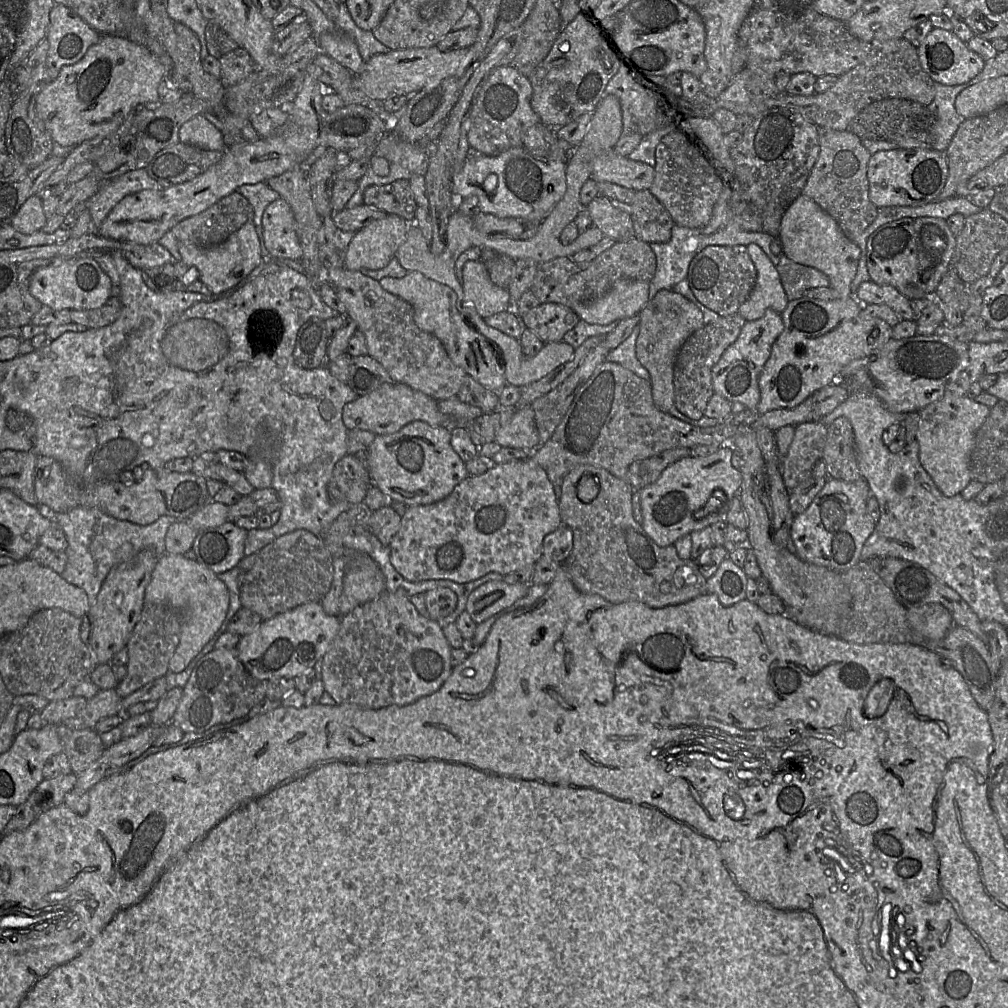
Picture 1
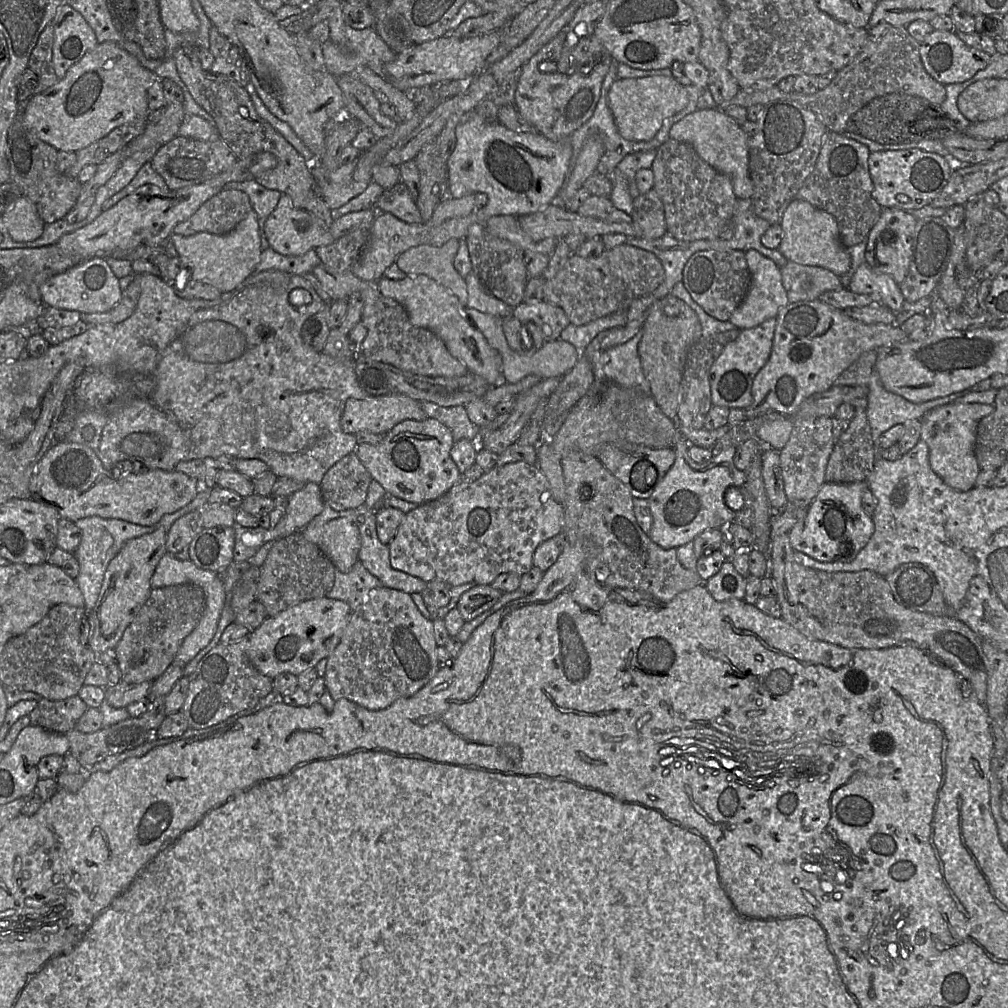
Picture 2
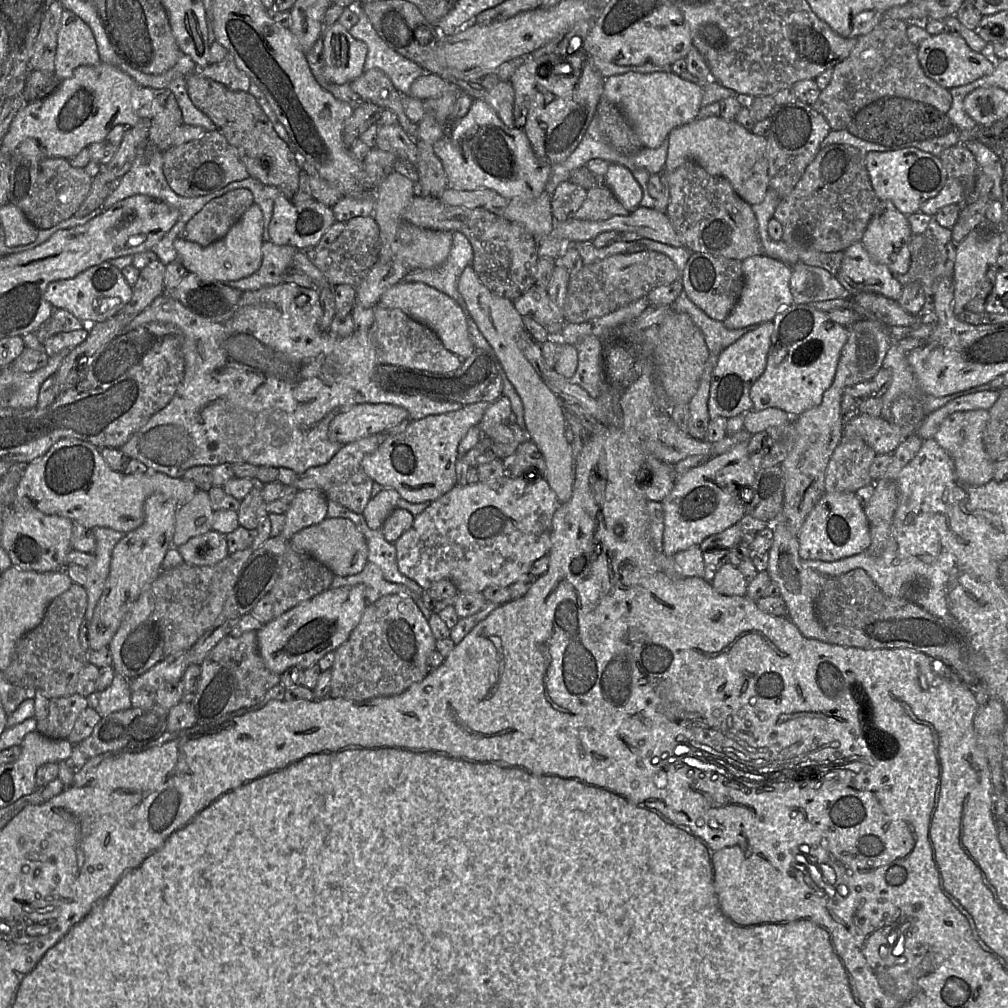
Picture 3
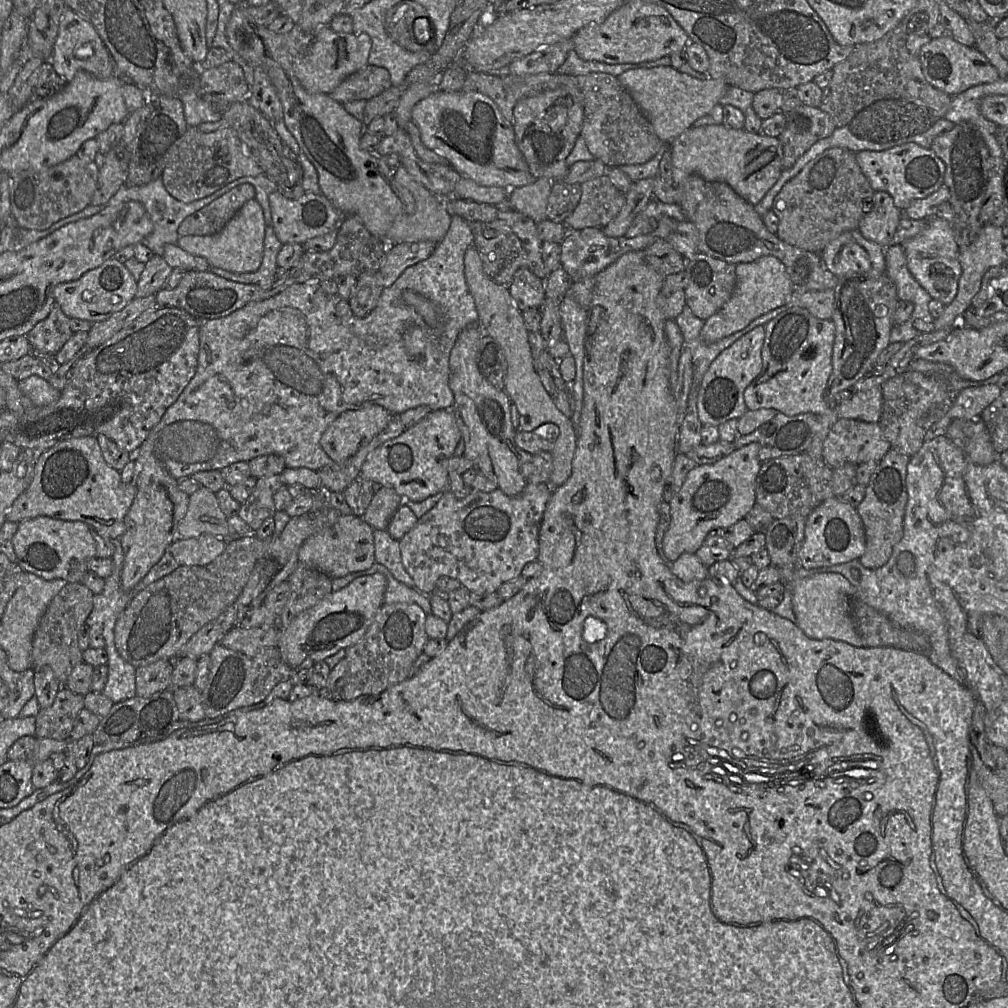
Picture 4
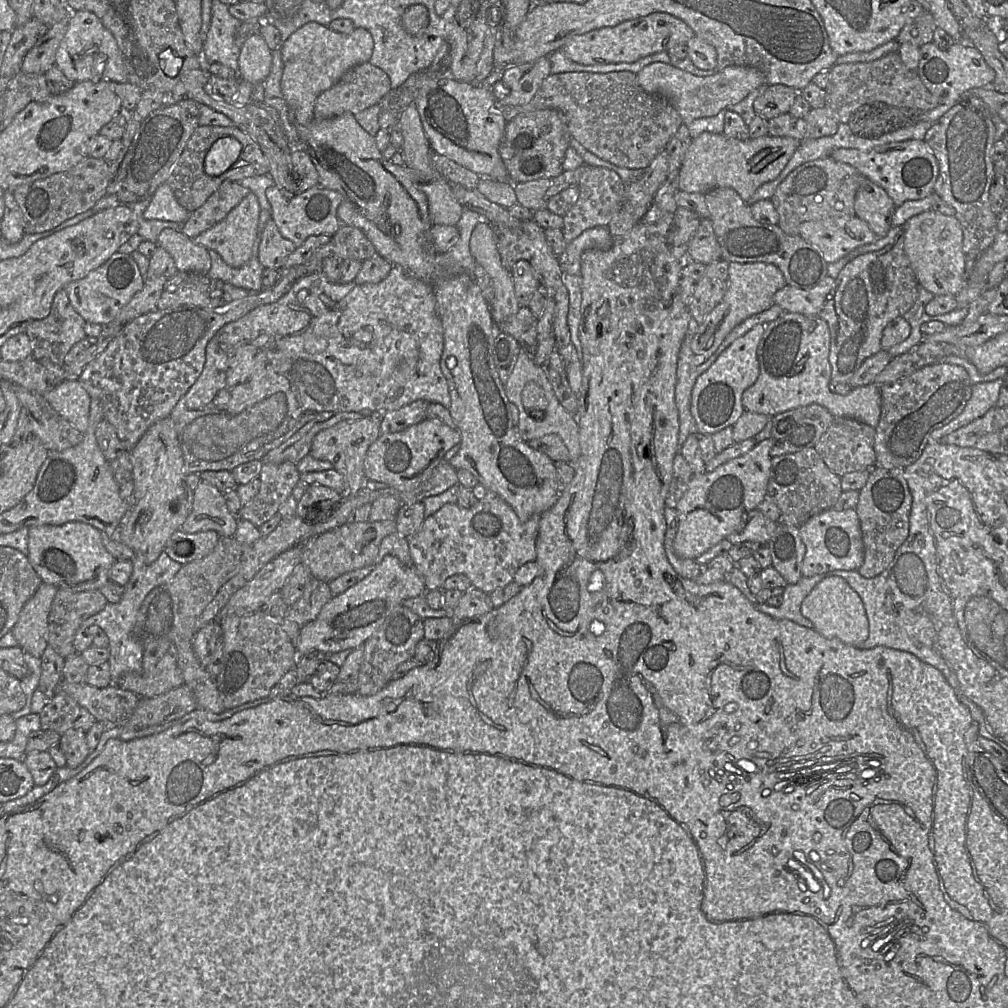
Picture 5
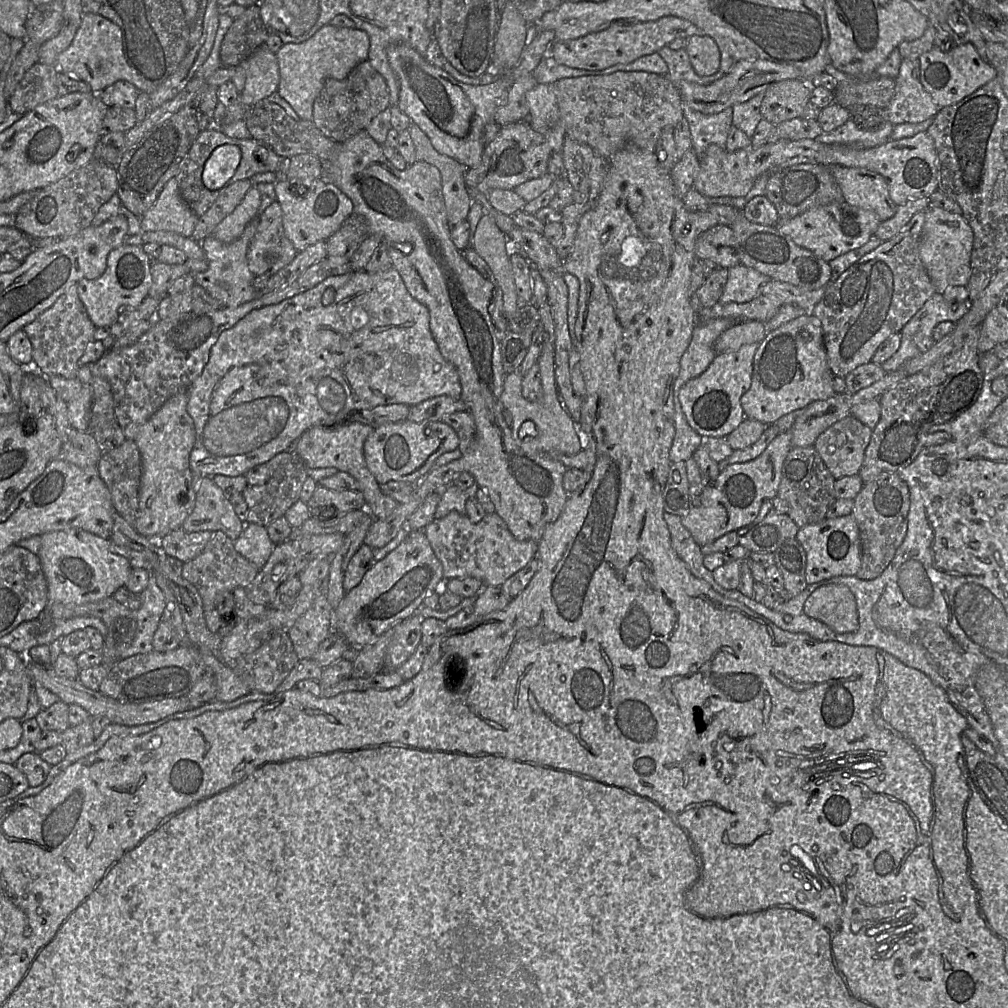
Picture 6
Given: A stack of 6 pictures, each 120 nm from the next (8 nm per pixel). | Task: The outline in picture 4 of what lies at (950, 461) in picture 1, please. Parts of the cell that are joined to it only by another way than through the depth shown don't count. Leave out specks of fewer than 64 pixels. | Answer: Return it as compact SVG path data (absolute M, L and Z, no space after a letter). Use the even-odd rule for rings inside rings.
M981 415L974 419L953 420L945 436L976 465L985 466L999 460L999 454L993 448L989 429Z

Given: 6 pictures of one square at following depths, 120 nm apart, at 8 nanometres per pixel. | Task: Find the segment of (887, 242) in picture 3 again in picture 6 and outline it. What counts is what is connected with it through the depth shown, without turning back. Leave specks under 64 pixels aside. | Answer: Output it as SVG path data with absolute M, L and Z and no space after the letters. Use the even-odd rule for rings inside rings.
M840 165L829 166L829 170L845 203L874 213L879 221L893 215L896 205L890 199L887 184L879 174L864 168Z

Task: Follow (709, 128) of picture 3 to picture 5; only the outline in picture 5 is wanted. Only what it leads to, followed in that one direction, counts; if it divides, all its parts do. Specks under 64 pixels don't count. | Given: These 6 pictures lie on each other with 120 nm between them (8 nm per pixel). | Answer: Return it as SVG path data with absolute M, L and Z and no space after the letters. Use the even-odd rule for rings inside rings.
M703 132L692 139L678 174L678 190L705 194L714 188L731 188L744 202L764 183L776 179L801 141L791 137L763 136L737 140L724 134Z

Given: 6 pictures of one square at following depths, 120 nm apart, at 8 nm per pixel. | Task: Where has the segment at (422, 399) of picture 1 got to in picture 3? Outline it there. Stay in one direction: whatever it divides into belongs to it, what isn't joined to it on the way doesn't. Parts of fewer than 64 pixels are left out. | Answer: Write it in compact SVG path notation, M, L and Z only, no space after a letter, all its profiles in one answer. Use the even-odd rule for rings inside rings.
M385 403L357 404L333 418L328 437L333 442L347 445L381 434L408 418L409 412L400 406Z

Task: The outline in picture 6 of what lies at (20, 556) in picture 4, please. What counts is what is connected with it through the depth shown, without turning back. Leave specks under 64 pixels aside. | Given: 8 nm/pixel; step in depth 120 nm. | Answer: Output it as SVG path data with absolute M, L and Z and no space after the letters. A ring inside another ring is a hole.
M70 528L66 530L52 531L52 532L45 533L41 536L41 546L38 552L38 557L40 559L41 566L42 566L42 569L43 569L43 572L44 572L44 575L46 577L47 584L48 584L48 605L46 607L46 610L49 610L49 613L50 613L51 604L55 602L61 602L61 603L72 602L76 604L96 602L101 599L111 597L118 588L125 586L130 576L132 566L130 565L129 561L125 557L110 551L110 543L111 543L110 538L103 538L96 534L93 534L91 532L85 531L83 529L78 529L78 528Z

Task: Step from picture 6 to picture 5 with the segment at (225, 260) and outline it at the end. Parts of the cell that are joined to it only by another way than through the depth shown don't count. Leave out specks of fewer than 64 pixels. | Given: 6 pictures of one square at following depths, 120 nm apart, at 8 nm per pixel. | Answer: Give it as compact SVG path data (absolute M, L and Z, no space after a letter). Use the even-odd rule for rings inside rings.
M261 210L251 258L242 267L234 268L229 266L217 252L208 250L211 258L211 269L207 273L207 276L212 279L222 280L251 292L261 291L264 288L262 284L262 275L265 268L259 262L259 245L262 233L269 220L272 220L271 213L269 211Z

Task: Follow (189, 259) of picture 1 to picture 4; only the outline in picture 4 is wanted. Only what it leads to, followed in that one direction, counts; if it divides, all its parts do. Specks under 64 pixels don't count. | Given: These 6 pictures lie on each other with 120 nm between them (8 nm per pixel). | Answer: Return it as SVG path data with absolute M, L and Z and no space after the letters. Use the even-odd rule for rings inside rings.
M254 198L248 200L219 233L210 236L179 236L177 245L189 254L202 257L210 266L234 273L255 272L261 265L265 234L265 220L261 205Z

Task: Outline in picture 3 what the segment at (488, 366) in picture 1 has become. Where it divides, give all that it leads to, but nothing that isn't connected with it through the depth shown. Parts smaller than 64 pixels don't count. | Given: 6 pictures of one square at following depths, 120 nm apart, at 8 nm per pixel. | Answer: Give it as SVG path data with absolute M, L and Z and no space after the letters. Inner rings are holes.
M401 281L393 285L382 295L380 304L387 308L401 309L413 319L429 327L436 333L444 347L461 359L469 357L475 350L469 337L464 310L451 297L423 282Z

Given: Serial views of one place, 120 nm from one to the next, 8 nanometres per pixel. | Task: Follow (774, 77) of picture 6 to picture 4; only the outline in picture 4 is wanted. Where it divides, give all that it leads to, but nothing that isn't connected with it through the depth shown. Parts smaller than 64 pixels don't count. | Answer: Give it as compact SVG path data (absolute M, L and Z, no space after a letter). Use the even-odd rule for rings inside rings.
M671 65L670 66L657 66L657 67L652 67L652 68L639 68L639 69L632 69L628 70L620 75L617 76L617 79L621 83L621 85L629 92L635 103L638 105L639 109L641 112L644 114L644 116L648 119L648 121L651 123L656 135L658 138L663 141L664 143L670 143L672 140L674 140L678 135L682 134L684 131L689 129L690 127L693 126L693 123L701 118L702 116L708 114L712 108L719 104L720 99L723 97L725 94L726 90L728 87L733 87L733 86L728 86L723 80L721 79L704 79L700 80L697 78L694 78L688 74L682 73L679 70L673 68Z

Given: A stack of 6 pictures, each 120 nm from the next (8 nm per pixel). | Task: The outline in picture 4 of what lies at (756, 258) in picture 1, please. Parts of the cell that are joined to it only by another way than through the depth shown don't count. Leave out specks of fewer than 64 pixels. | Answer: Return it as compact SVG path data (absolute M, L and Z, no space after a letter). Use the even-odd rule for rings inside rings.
M772 256L736 264L735 274L736 286L731 298L717 313L705 320L700 333L700 339L705 344L728 337L747 327L756 318L787 305L789 296L795 289L784 264Z

